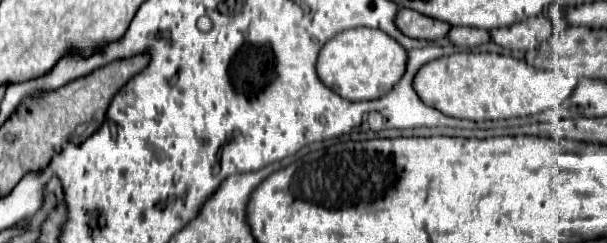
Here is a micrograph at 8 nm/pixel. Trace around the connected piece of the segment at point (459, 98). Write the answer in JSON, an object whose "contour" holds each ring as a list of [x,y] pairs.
{"contour":[[[458,52],[432,60],[414,76],[414,90],[424,104],[440,110],[446,116],[474,122],[532,116],[548,108],[556,108],[570,96],[570,92],[574,92],[576,84],[578,76],[538,70],[512,56],[474,52]]]}

